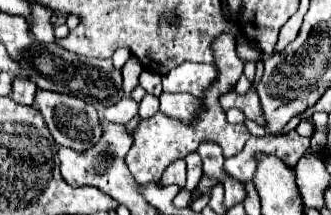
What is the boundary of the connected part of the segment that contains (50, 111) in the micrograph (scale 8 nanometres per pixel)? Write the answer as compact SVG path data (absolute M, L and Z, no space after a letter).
M37 91L35 105L41 111L41 115L51 131L51 137L55 139L57 145L71 147L75 151L87 151L95 145L95 141L99 141L99 137L103 133L97 109L93 105L87 105L85 101L77 99L77 97L59 95L59 93L51 93L51 91Z

